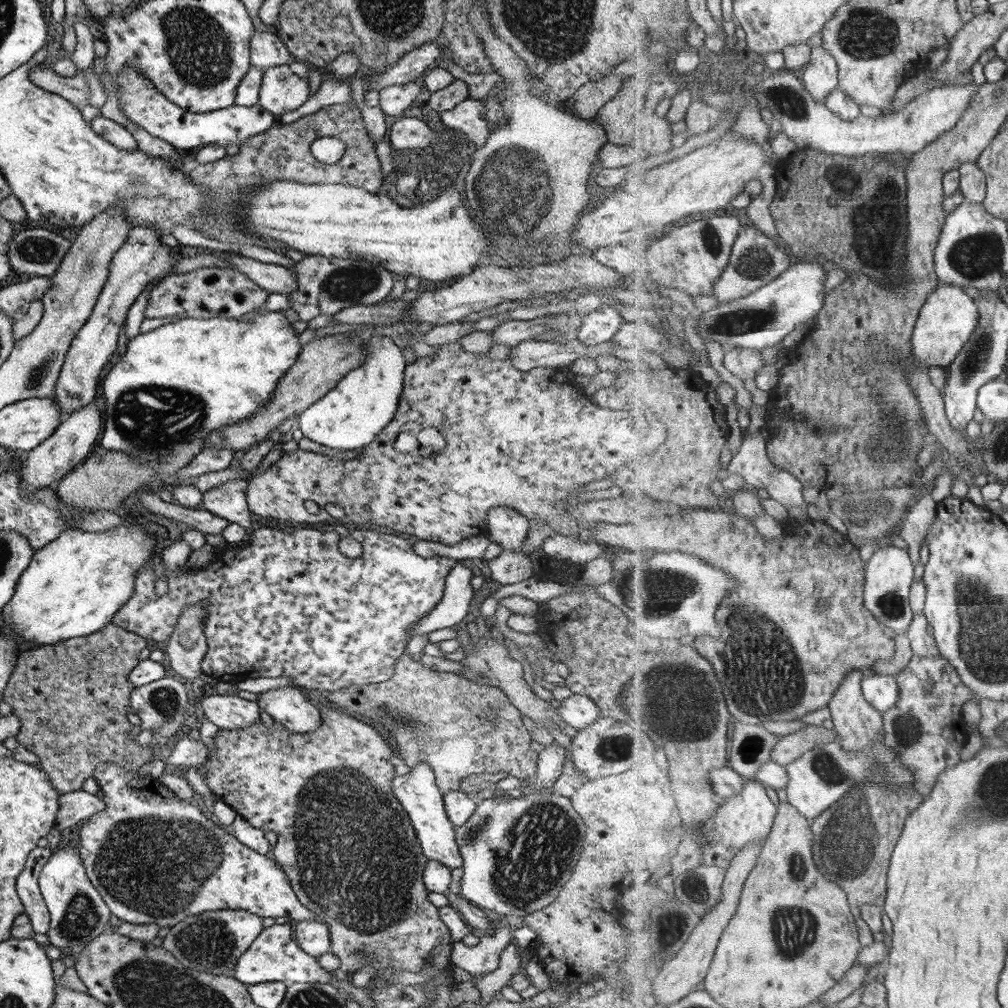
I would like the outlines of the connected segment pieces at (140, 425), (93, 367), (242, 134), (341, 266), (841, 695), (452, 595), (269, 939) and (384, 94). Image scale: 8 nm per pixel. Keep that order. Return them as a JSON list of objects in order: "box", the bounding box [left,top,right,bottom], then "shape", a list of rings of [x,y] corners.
[{"box":[99,309,301,484],"shape":[[[263,309],[259,313],[260,315],[255,315],[251,321],[246,321],[246,319],[241,321],[236,318],[179,319],[173,323],[160,325],[149,332],[138,333],[129,339],[125,353],[111,366],[111,370],[105,374],[103,382],[101,382],[101,394],[103,394],[103,432],[101,432],[99,441],[101,448],[113,452],[120,450],[134,461],[151,467],[154,470],[154,480],[157,479],[165,484],[174,484],[175,473],[182,469],[197,453],[205,450],[204,438],[213,431],[224,430],[227,425],[238,423],[254,415],[261,405],[268,403],[283,372],[287,372],[297,360],[301,345],[297,342],[296,331],[291,327],[290,321],[286,320],[283,312],[270,312]]]},{"box":[51,224,180,418],"shape":[[[135,224],[130,228],[123,246],[111,257],[103,290],[97,296],[87,320],[72,338],[54,384],[51,397],[60,410],[61,418],[93,401],[97,392],[97,378],[115,352],[119,328],[125,321],[127,309],[156,276],[173,270],[180,255],[176,250],[161,245],[160,237],[161,233],[151,224]]]},{"box":[116,66,276,148],"shape":[[[134,66],[118,70],[116,80],[118,108],[131,122],[144,128],[151,136],[160,138],[174,148],[197,148],[197,146],[241,144],[244,140],[267,130],[276,123],[276,117],[258,103],[251,106],[231,105],[227,108],[203,114],[185,113],[183,109],[167,100]]]},{"box":[289,255,393,322],"shape":[[[307,255],[290,268],[295,275],[297,292],[289,294],[289,309],[295,312],[298,320],[307,322],[321,314],[334,315],[349,306],[368,306],[383,302],[393,286],[392,274],[366,261],[341,259],[337,257],[317,257]]]},{"box":[828,669,884,752],"shape":[[[863,669],[854,670],[849,673],[845,682],[836,688],[836,694],[832,702],[828,705],[832,714],[832,721],[835,724],[837,732],[840,732],[840,746],[847,752],[858,752],[858,750],[867,749],[873,745],[881,731],[884,731],[884,716],[865,700],[862,689]]]},{"box":[410,563,475,636],"shape":[[[455,563],[445,575],[439,602],[410,628],[410,636],[450,628],[461,622],[467,614],[469,601],[475,597],[469,585],[471,577],[469,569]]]},{"box":[232,922,332,985],"shape":[[[292,922],[276,924],[263,928],[253,942],[243,951],[232,966],[232,977],[244,985],[261,984],[262,982],[313,983],[327,984],[332,976],[317,963],[317,958],[305,954],[294,941]]]},{"box":[378,81,419,116],"shape":[[[413,81],[402,85],[389,85],[378,90],[378,107],[387,116],[401,114],[419,96],[419,85]]]}]

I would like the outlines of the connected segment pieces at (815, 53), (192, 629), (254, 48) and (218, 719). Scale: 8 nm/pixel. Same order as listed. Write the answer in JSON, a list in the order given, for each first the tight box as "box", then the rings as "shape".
[{"box":[802,44,839,102],"shape":[[[823,44],[812,48],[812,57],[808,62],[802,80],[805,88],[818,100],[825,102],[827,95],[839,87],[839,65],[837,59],[826,49]]]},{"box":[165,602,206,679],"shape":[[[200,602],[184,608],[166,640],[165,654],[169,658],[169,666],[185,679],[198,678],[202,673],[200,662],[206,651],[202,629],[205,613],[206,604]]]},{"box":[249,30,293,71],"shape":[[[253,30],[249,39],[249,62],[261,71],[288,63],[293,56],[273,31],[260,32]]]},{"box":[201,695,259,730],"shape":[[[209,695],[201,701],[203,716],[217,730],[245,730],[259,722],[256,702],[235,695]]]}]

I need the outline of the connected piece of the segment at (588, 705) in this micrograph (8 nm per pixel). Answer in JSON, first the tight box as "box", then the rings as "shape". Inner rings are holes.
{"box":[556,693,600,731],"shape":[[[574,693],[560,702],[560,706],[556,710],[561,722],[569,724],[577,731],[595,723],[600,717],[600,712],[594,702],[585,695]]]}

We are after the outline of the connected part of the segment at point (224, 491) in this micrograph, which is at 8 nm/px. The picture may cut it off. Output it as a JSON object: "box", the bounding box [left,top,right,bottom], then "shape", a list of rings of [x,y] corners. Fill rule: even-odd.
{"box":[201,479,253,548],"shape":[[[246,479],[226,480],[202,494],[201,506],[205,511],[229,523],[238,524],[246,530],[240,542],[227,543],[227,547],[235,548],[245,544],[253,532],[252,519],[246,505],[246,485]]]}

